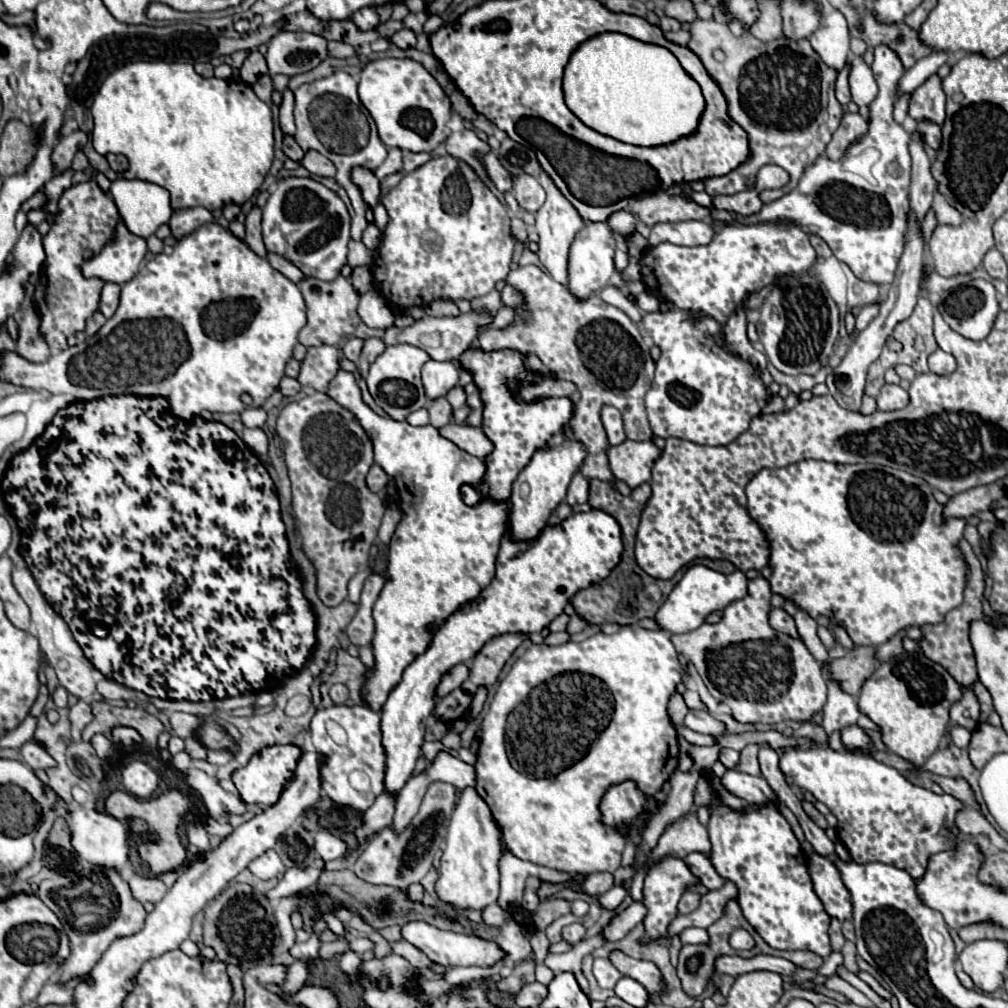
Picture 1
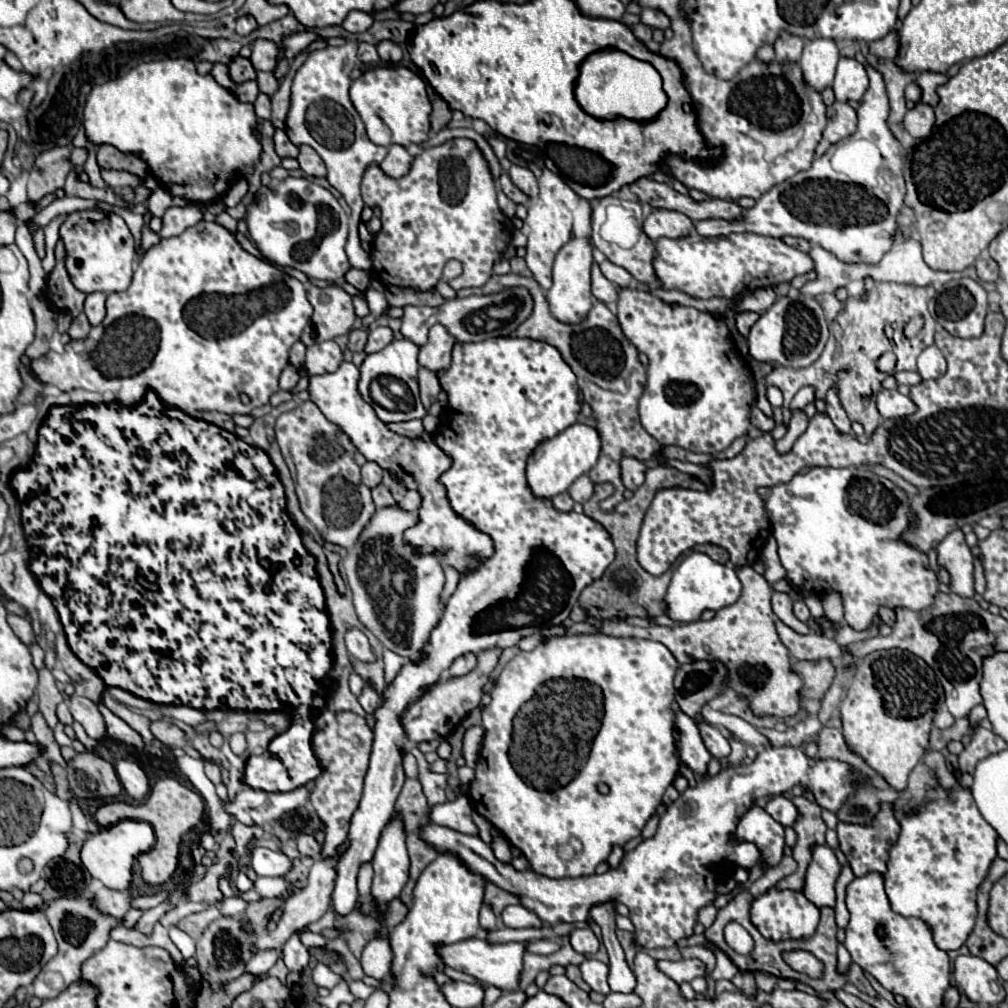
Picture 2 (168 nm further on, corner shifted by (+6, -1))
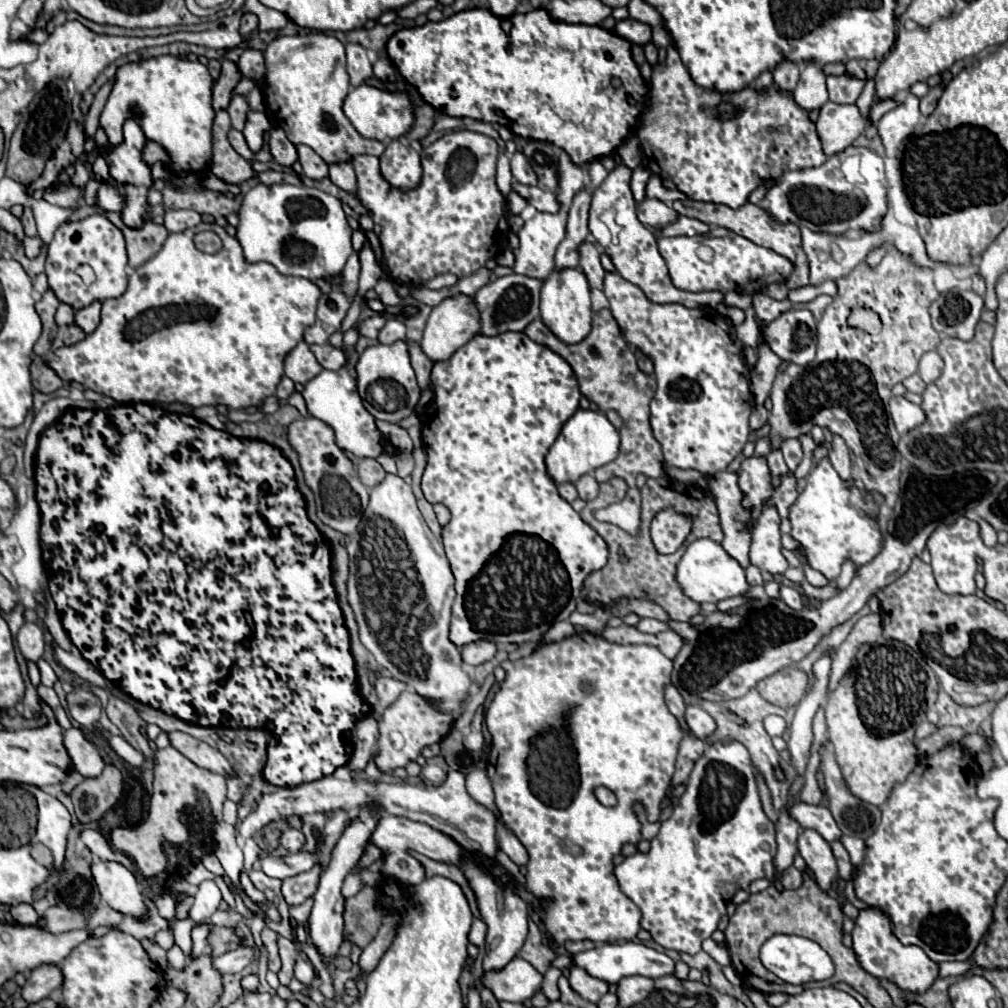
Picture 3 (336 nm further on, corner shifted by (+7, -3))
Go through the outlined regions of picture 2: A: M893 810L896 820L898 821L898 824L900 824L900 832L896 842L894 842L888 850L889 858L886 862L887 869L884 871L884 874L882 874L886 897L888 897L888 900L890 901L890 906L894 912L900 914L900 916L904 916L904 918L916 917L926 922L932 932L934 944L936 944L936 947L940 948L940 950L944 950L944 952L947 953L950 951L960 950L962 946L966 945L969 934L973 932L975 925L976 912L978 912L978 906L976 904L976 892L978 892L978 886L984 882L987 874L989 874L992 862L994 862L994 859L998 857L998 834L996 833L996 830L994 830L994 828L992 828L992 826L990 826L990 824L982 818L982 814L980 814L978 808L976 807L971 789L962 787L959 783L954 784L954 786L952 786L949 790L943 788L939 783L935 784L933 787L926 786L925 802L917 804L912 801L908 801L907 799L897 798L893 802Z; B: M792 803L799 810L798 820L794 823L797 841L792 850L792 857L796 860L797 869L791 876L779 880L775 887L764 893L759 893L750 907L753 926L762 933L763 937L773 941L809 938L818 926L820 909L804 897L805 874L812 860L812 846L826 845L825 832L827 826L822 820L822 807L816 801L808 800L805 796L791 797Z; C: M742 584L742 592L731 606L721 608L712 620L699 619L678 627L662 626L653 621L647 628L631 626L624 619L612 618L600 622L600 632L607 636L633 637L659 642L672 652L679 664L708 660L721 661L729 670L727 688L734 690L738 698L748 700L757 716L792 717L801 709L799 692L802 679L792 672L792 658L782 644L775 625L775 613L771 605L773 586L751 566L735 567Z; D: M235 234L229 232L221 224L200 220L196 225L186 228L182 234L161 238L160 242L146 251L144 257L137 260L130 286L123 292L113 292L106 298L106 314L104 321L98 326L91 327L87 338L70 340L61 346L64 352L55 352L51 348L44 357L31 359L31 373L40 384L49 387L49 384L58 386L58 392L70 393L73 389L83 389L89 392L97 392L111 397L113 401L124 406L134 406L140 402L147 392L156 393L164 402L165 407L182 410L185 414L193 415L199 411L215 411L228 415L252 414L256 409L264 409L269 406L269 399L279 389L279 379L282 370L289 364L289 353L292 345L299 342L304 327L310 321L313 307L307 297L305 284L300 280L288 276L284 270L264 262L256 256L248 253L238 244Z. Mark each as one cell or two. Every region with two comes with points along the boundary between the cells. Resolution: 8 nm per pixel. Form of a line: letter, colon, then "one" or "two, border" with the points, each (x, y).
A: one
B: two, border (775, 886), (777, 889), (787, 888), (802, 892)
C: one
D: one

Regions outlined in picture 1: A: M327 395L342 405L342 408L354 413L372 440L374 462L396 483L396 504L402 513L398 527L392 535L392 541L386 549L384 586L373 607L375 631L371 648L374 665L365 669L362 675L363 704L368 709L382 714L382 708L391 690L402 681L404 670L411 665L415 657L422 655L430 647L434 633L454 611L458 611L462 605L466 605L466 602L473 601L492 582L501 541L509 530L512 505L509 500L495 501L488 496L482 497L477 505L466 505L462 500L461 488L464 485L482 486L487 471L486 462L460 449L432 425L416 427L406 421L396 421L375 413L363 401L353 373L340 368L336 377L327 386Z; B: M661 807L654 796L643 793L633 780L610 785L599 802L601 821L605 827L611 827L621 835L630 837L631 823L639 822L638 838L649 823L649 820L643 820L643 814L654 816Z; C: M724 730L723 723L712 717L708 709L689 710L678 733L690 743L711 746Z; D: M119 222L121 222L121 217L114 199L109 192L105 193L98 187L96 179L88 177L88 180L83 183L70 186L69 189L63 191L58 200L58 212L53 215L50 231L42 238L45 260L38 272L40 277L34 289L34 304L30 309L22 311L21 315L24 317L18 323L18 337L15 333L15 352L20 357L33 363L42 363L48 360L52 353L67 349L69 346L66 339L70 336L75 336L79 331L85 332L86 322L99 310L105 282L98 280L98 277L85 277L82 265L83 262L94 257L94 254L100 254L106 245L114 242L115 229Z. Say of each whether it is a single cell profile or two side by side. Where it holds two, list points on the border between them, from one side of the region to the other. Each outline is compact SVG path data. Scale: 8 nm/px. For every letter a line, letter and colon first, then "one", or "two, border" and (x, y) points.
A: one
B: one
C: two, border (682, 725), (691, 730), (712, 734), (716, 737)
D: two, border (34, 305), (39, 319), (37, 332), (52, 352)

